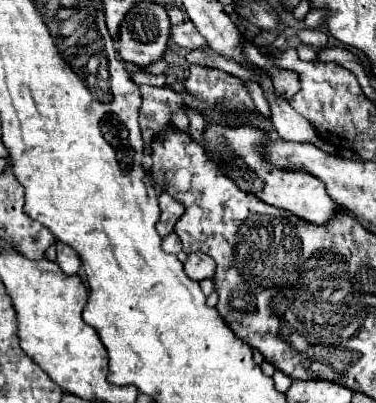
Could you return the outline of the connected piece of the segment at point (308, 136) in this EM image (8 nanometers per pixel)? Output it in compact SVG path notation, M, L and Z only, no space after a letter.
M259 74L259 84L269 100L269 106L271 106L271 122L277 130L277 134L283 138L283 140L291 140L291 142L309 142L309 144L315 144L319 146L321 150L325 152L335 152L335 148L327 142L323 142L319 138L319 134L315 134L315 128L311 126L311 122L307 122L307 118L303 118L301 114L297 114L289 102L285 98L279 98L275 96L273 92L273 86L271 86L271 78L267 74Z

